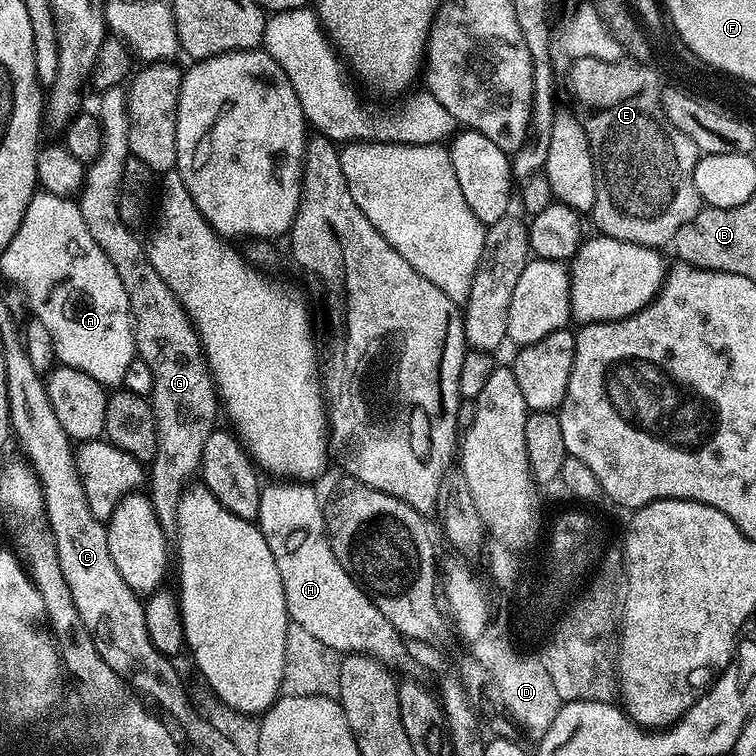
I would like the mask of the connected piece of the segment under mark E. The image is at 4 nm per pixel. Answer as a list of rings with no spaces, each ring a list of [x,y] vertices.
[[[578,58],[567,66],[568,92],[576,103],[574,115],[588,139],[596,171],[598,194],[590,213],[591,219],[600,220],[595,231],[601,236],[657,250],[663,249],[663,244],[664,247],[671,245],[674,234],[700,212],[702,201],[694,186],[698,149],[682,130],[672,125],[670,118],[666,118],[664,104],[660,101],[662,83],[657,75],[652,76],[652,66],[631,58],[614,61]]]

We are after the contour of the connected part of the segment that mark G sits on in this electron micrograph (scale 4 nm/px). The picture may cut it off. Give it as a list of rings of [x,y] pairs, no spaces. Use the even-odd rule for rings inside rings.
[[[117,86],[99,93],[98,99],[102,148],[94,162],[87,165],[84,184],[78,193],[78,203],[82,210],[82,222],[86,222],[86,230],[90,230],[90,238],[102,246],[102,254],[110,258],[114,270],[118,270],[118,278],[122,278],[122,286],[126,289],[132,311],[136,354],[139,360],[150,366],[150,374],[154,374],[150,403],[158,426],[158,450],[150,461],[146,495],[152,501],[154,514],[158,514],[158,522],[165,536],[172,538],[178,526],[179,506],[200,471],[206,438],[217,431],[216,411],[221,401],[218,399],[218,385],[212,369],[204,359],[200,335],[189,319],[188,312],[170,290],[170,286],[162,282],[162,274],[154,270],[145,241],[141,237],[139,240],[136,237],[139,235],[128,228],[126,222],[122,222],[122,214],[118,214],[122,166],[126,166],[130,155],[128,93],[123,87]]]

